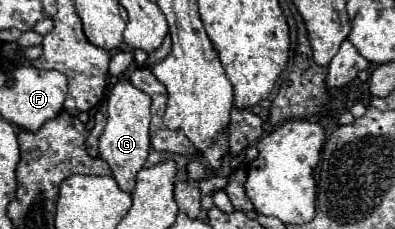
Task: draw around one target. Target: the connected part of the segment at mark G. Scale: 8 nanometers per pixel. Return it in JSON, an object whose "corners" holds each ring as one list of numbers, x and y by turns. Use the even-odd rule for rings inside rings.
{"corners":[[129,79,119,81,107,99,107,125,99,139,99,157,105,159,113,171,117,185,131,193,135,187,135,175,145,165,150,149,149,127,151,122,151,99,137,89]]}

